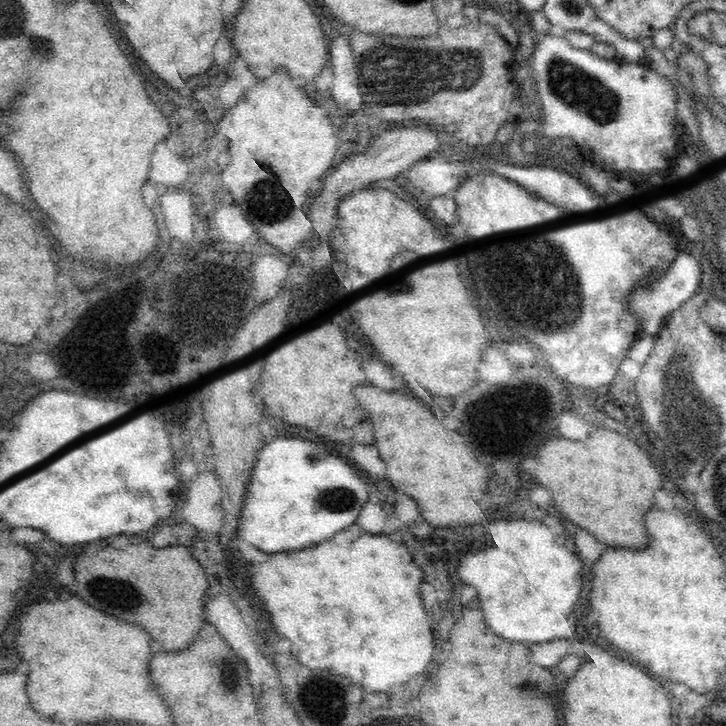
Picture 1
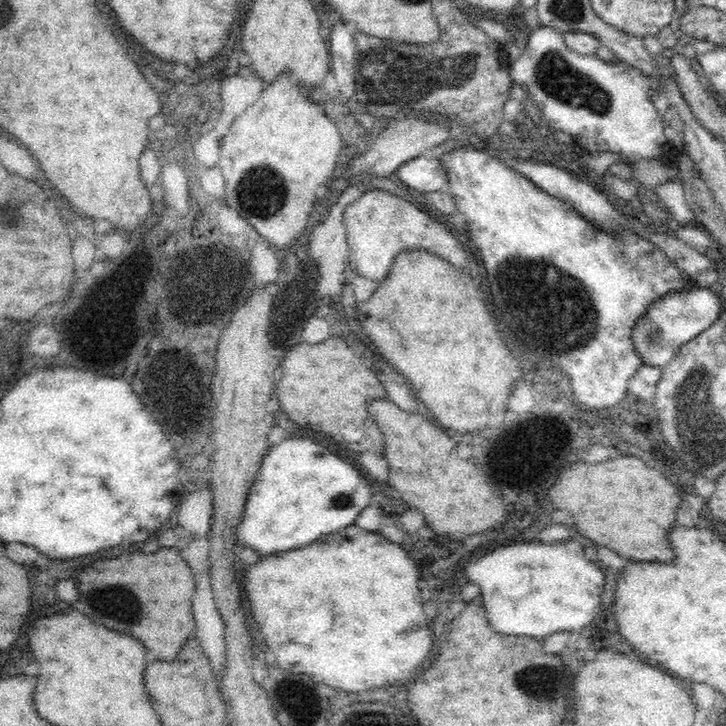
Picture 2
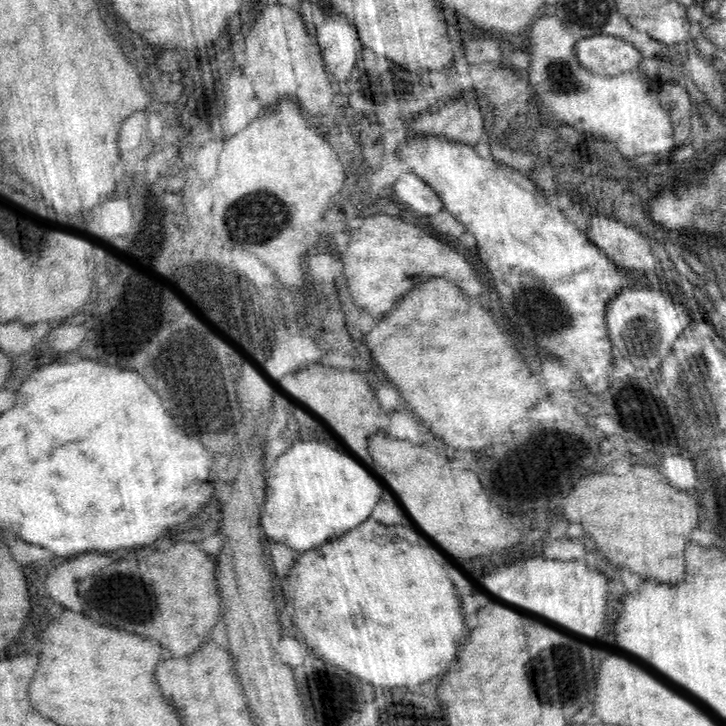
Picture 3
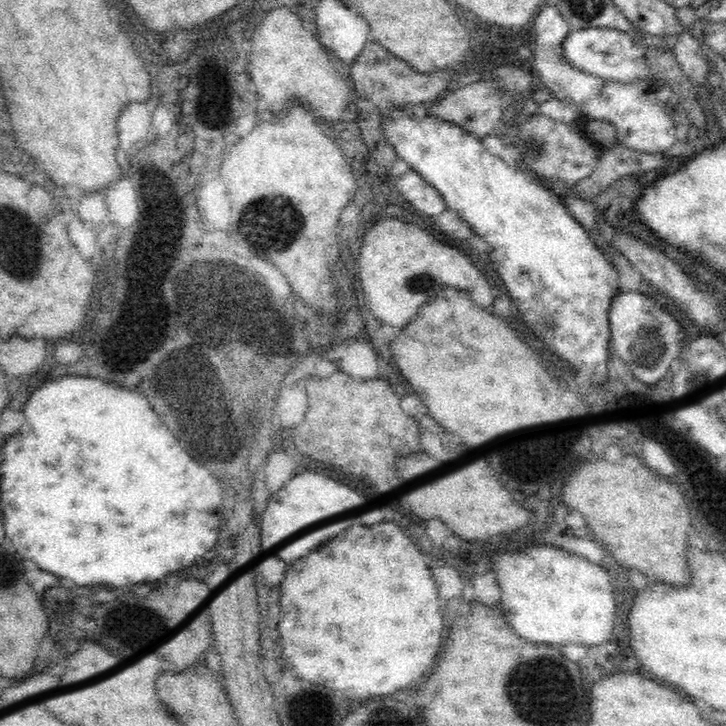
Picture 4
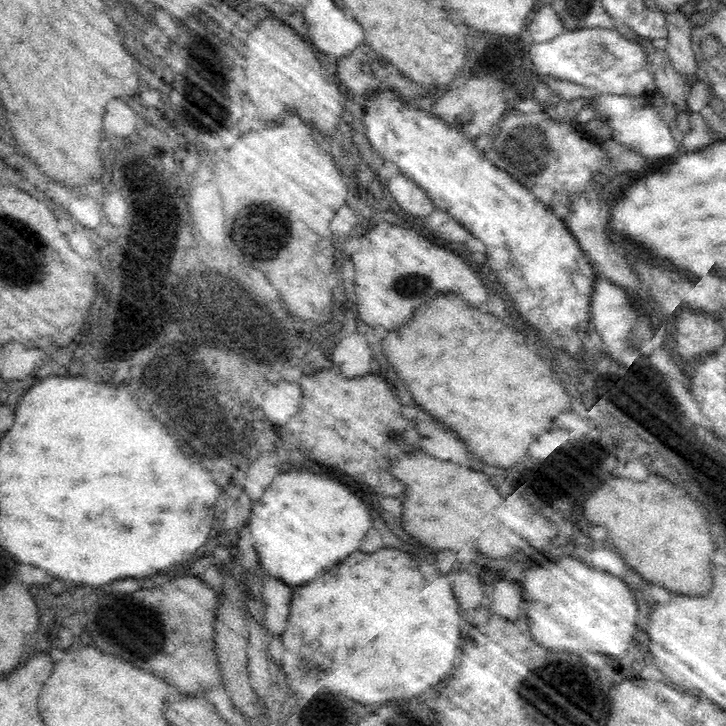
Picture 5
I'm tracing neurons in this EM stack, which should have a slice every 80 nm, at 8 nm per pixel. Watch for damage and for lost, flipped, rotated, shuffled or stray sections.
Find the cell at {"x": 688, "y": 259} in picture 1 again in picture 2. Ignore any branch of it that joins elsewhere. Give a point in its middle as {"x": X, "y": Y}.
{"x": 681, "y": 317}

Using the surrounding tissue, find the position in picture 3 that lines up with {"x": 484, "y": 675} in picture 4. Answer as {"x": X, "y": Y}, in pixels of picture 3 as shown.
{"x": 507, "y": 669}

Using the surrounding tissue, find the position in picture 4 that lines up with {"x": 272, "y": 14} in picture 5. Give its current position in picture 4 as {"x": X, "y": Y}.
{"x": 281, "y": 12}

